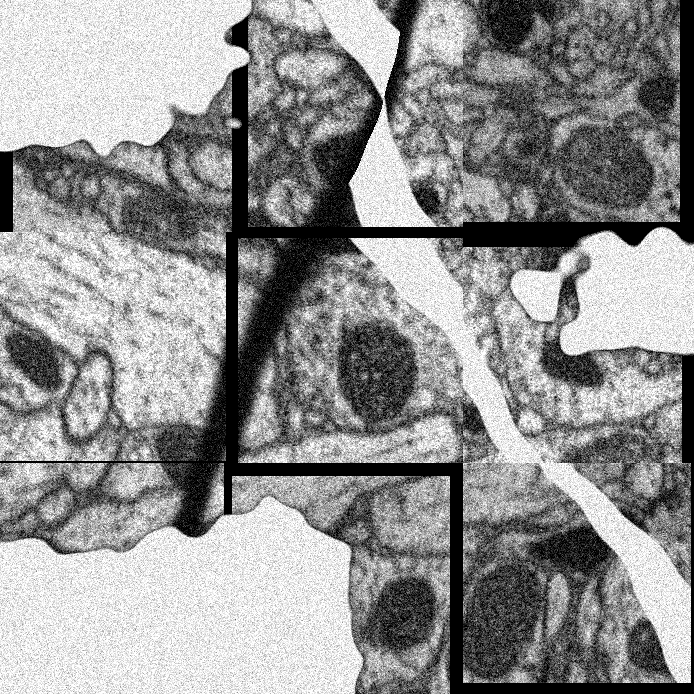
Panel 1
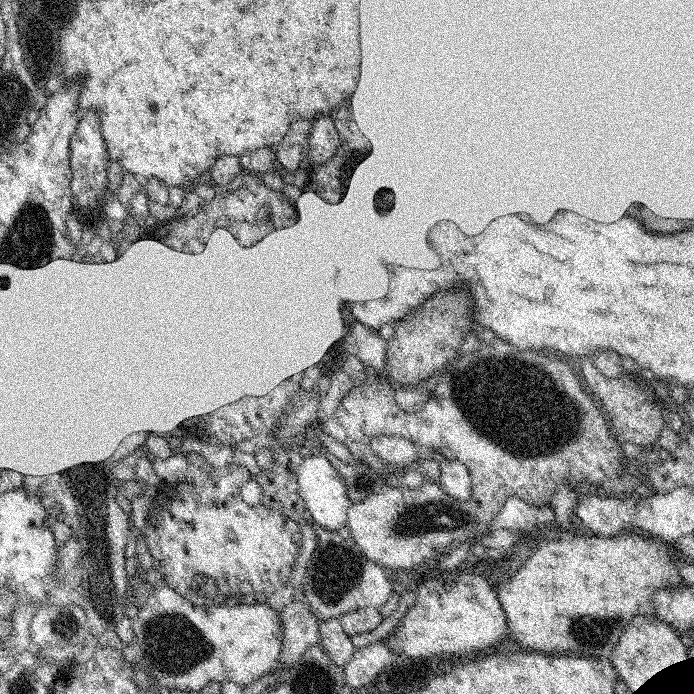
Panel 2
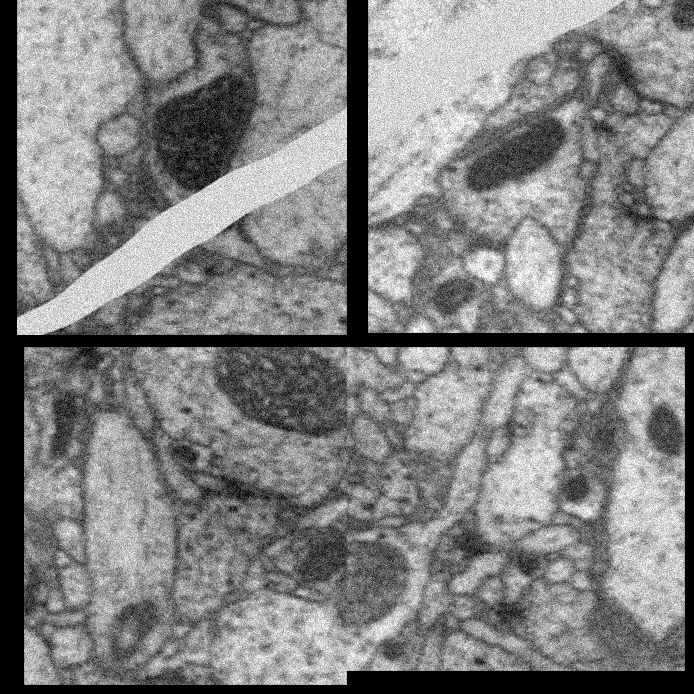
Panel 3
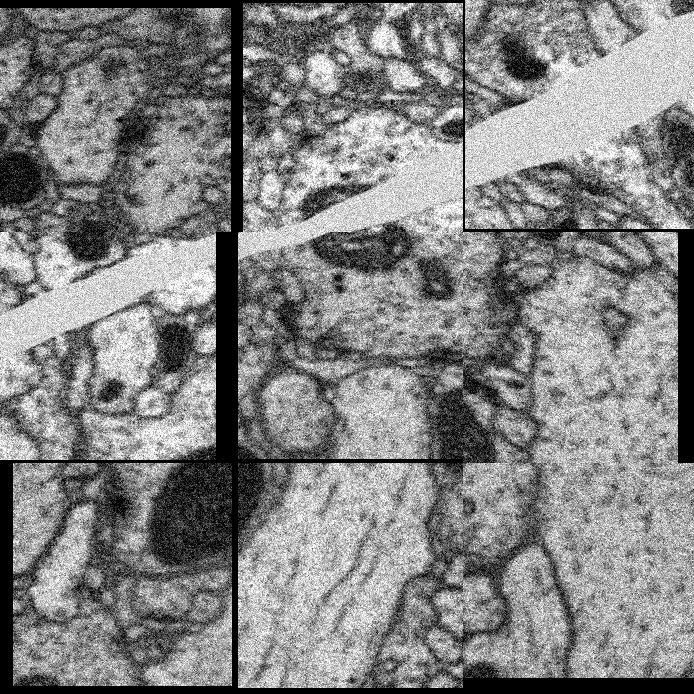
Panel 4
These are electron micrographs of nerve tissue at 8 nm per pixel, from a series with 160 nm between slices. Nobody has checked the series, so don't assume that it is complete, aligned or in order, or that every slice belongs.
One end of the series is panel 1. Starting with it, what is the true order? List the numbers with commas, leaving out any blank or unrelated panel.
1, 3, 4, 2

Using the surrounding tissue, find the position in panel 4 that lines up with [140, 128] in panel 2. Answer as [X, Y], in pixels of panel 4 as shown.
[595, 277]

